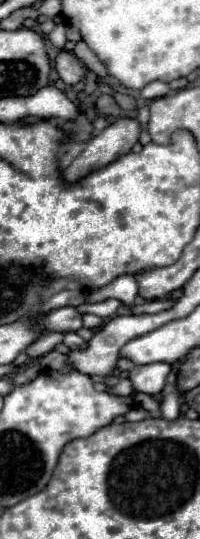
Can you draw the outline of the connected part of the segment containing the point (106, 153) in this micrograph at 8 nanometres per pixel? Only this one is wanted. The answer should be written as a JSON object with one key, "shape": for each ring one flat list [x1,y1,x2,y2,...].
{"shape":[[118,118,114,124,104,128,98,136,94,136,86,150,72,160,72,164,62,172,64,180,74,182,82,176,98,170,116,158,128,154,134,144,138,144,142,132,142,124,136,118]]}

